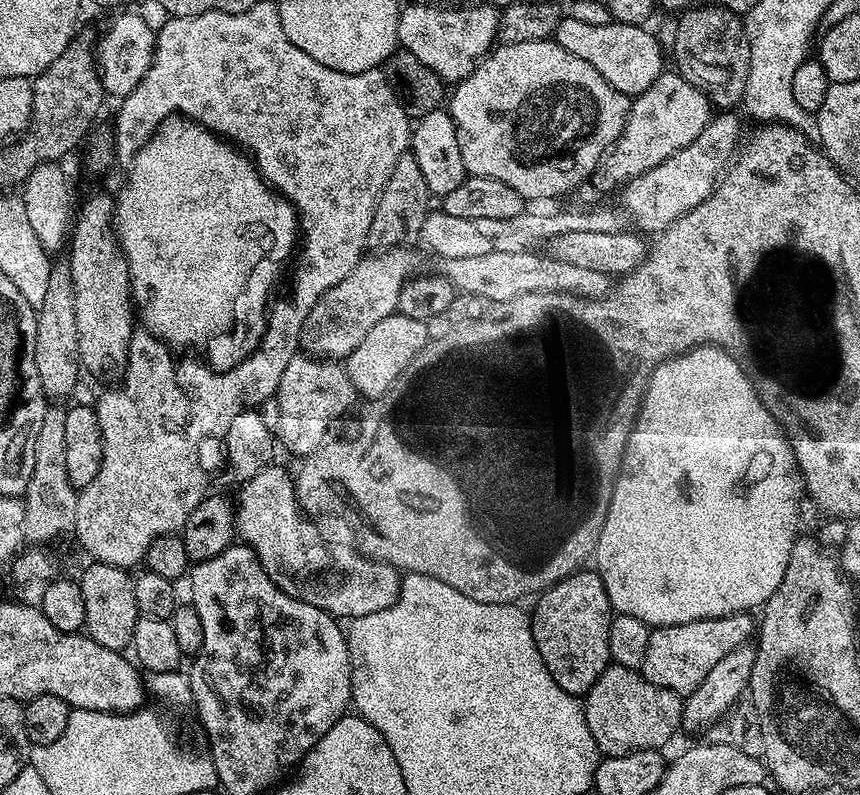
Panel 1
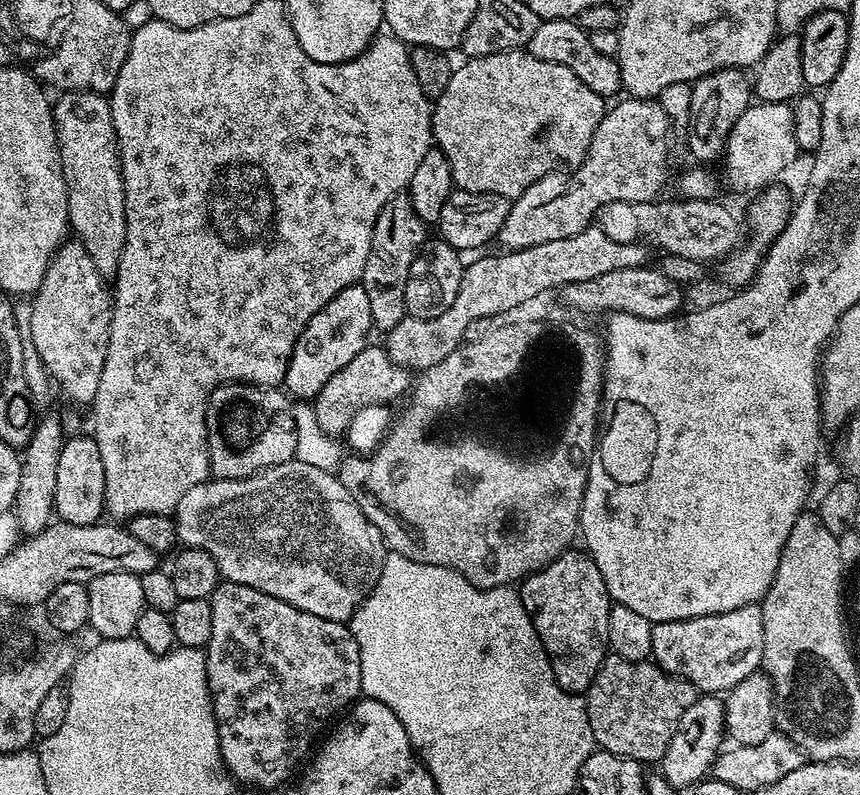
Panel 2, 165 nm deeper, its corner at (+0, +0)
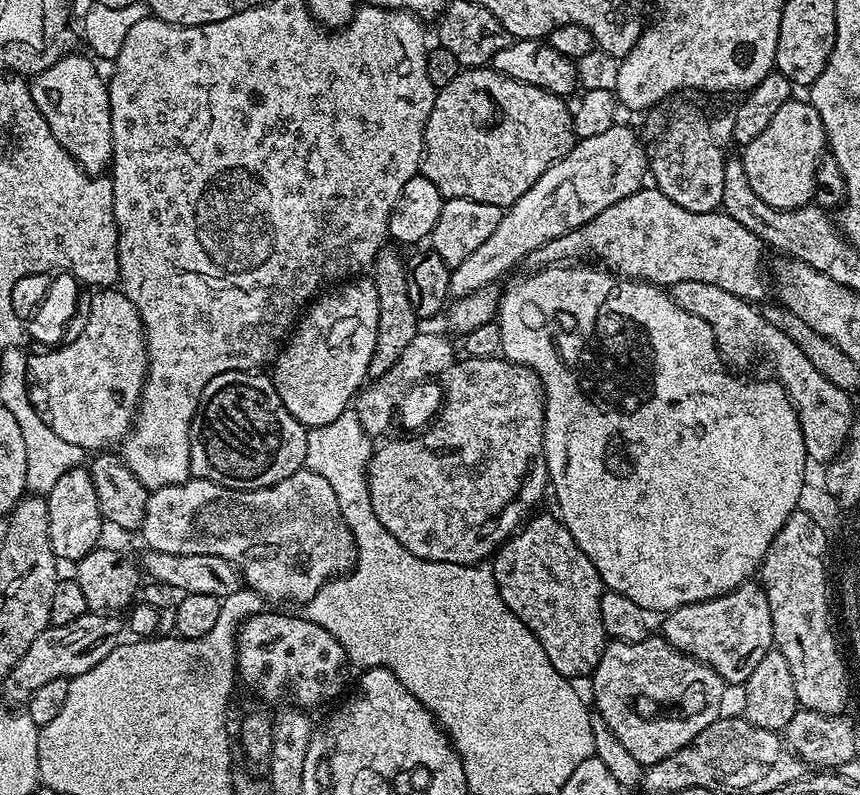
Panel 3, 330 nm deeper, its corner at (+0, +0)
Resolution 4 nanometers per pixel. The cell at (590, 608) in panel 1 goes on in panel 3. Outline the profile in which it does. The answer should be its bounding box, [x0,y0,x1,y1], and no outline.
[490,515,606,678]

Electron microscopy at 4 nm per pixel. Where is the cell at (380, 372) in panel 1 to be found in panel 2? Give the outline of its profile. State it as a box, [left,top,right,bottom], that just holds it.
[386,226,649,370]

